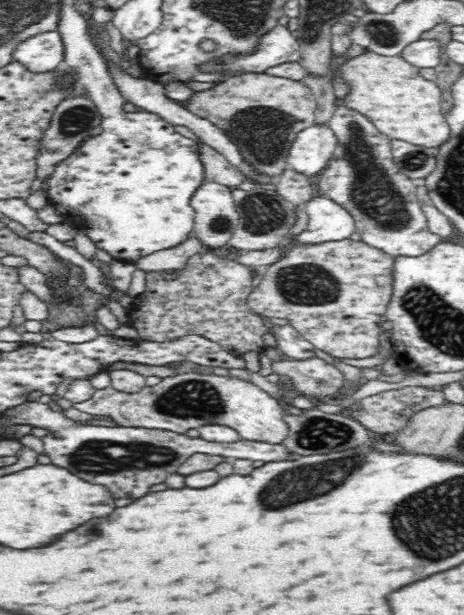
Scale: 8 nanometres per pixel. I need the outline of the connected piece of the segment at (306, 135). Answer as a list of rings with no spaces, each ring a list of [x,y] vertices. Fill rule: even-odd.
[[[315,123],[299,132],[291,145],[286,158],[288,167],[312,176],[319,174],[330,162],[337,138],[327,123]]]

